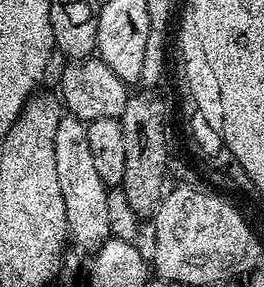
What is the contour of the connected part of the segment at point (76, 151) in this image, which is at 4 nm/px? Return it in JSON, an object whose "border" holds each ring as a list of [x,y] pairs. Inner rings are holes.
{"border":[[[62,116],[59,128],[55,128],[55,168],[59,171],[59,189],[63,192],[63,205],[67,208],[67,224],[69,225],[69,238],[77,242],[93,242],[100,244],[110,237],[107,224],[107,196],[109,190],[99,180],[99,172],[91,157],[91,147],[87,144],[87,125],[79,118]]]}

